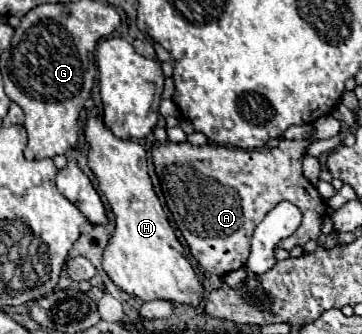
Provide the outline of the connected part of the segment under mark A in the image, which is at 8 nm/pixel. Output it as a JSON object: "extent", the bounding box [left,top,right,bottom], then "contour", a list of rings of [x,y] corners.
{"extent":[151,116,341,276],"contour":[[[323,116],[315,122],[311,138],[281,140],[273,150],[241,150],[219,144],[193,146],[189,142],[165,142],[155,146],[151,158],[161,192],[177,228],[191,248],[193,258],[207,272],[217,276],[239,270],[249,258],[249,242],[255,226],[283,200],[289,200],[301,210],[303,222],[295,234],[281,240],[281,248],[291,250],[297,244],[303,246],[309,240],[317,240],[321,236],[325,202],[315,186],[303,176],[301,162],[311,142],[333,138],[339,130],[341,122],[337,118]]]}

